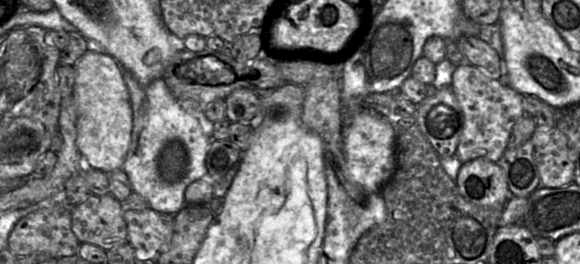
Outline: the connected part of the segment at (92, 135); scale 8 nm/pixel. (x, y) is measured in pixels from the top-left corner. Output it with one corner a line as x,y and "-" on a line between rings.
88,50
74,65
72,98
76,109
77,147
84,165
107,174
120,169
132,134
132,108
121,65
105,52

